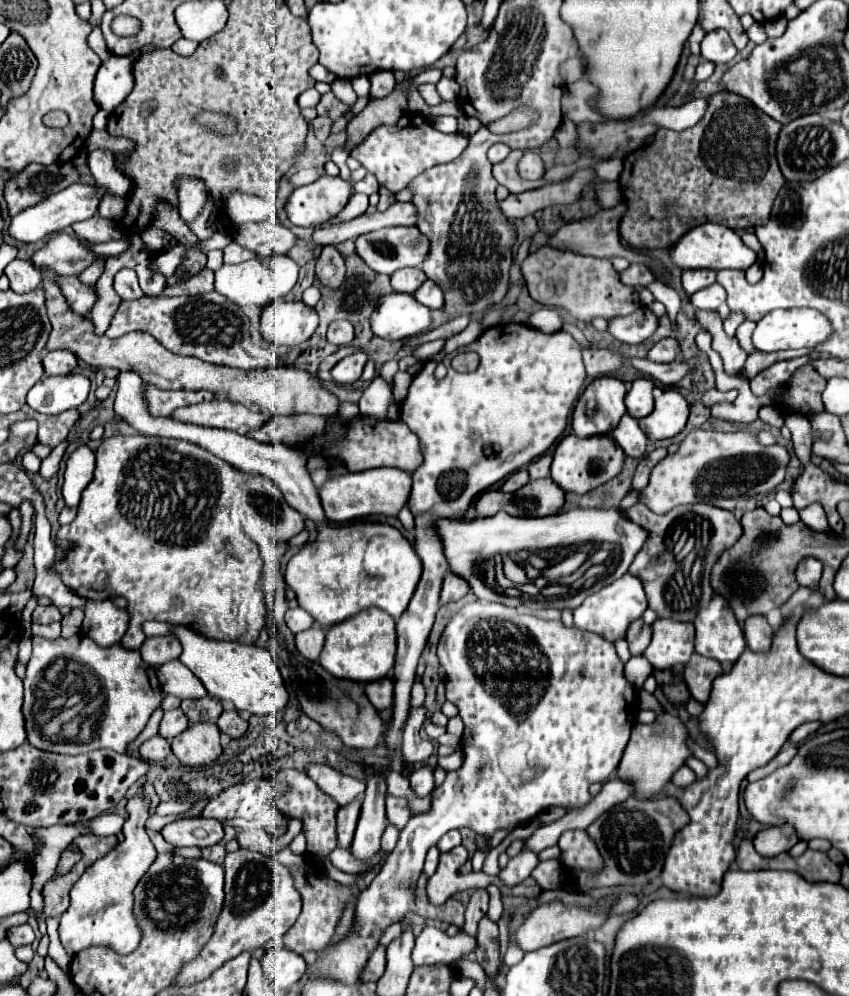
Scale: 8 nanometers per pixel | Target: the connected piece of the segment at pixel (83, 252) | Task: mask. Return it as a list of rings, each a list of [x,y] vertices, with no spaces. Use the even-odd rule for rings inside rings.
[[[54,234],[44,248],[40,248],[32,262],[42,268],[46,266],[50,272],[62,276],[62,274],[80,274],[90,264],[94,264],[100,256],[94,254],[86,244],[82,244],[72,234]]]

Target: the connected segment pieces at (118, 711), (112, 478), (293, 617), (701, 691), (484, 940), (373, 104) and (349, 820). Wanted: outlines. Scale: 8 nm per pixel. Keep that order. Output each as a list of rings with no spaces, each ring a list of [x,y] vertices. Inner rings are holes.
[[[76,634],[72,638],[58,638],[56,642],[44,640],[44,638],[32,638],[32,658],[26,666],[26,678],[24,678],[24,718],[26,718],[26,730],[28,730],[28,742],[40,750],[46,752],[58,752],[58,754],[82,754],[98,748],[112,748],[116,752],[126,752],[126,746],[144,730],[148,724],[152,712],[162,706],[164,692],[160,688],[156,668],[146,664],[140,656],[140,652],[128,652],[120,646],[100,648],[96,646],[86,634]],[[58,658],[74,660],[78,664],[84,664],[90,668],[94,678],[100,678],[100,710],[102,716],[98,718],[98,728],[94,732],[94,738],[90,742],[50,742],[40,736],[40,730],[32,716],[32,704],[34,704],[34,686],[42,678],[44,670],[50,668],[52,662]]]
[[[136,434],[136,436],[110,436],[110,438],[104,438],[102,440],[102,444],[98,446],[98,450],[96,450],[96,472],[94,472],[94,478],[92,478],[92,482],[86,486],[86,490],[82,492],[82,502],[80,502],[80,506],[78,506],[78,516],[76,516],[76,520],[74,522],[70,522],[68,526],[60,526],[60,530],[58,530],[58,534],[56,534],[56,540],[68,540],[68,542],[72,542],[72,548],[70,550],[62,550],[62,548],[56,548],[56,560],[54,560],[54,564],[52,564],[52,572],[54,574],[58,574],[60,576],[60,580],[72,590],[72,592],[76,592],[78,596],[82,596],[82,598],[86,598],[86,600],[99,600],[99,597],[108,597],[108,598],[116,598],[117,596],[121,596],[128,600],[127,611],[130,614],[130,624],[128,624],[128,629],[120,640],[120,644],[127,648],[128,650],[134,649],[138,650],[140,646],[142,646],[144,640],[146,640],[146,636],[144,632],[142,632],[142,622],[146,622],[146,620],[160,620],[160,622],[170,622],[170,624],[182,624],[182,626],[190,626],[194,632],[198,632],[198,634],[204,634],[206,638],[216,638],[216,640],[238,640],[244,632],[246,632],[246,624],[242,622],[238,622],[238,619],[243,617],[246,621],[246,616],[248,616],[248,606],[250,606],[250,599],[253,590],[256,588],[262,589],[264,593],[264,588],[262,588],[262,558],[258,556],[258,546],[254,546],[254,542],[250,542],[250,538],[246,538],[246,532],[244,532],[244,528],[242,528],[242,520],[240,520],[240,516],[238,516],[238,508],[234,506],[234,496],[236,494],[240,494],[240,486],[242,486],[242,472],[238,472],[234,466],[230,466],[228,462],[224,462],[224,460],[220,460],[220,458],[216,458],[212,452],[208,452],[208,450],[204,450],[204,448],[200,448],[200,446],[196,446],[196,444],[190,444],[190,442],[186,442],[186,440],[172,440],[172,438],[152,438],[152,436],[142,436],[142,434]]]
[[[298,606],[298,608],[286,612],[286,624],[288,624],[288,628],[290,628],[294,634],[298,634],[298,632],[302,632],[302,630],[312,628],[314,618],[312,618],[306,610],[302,610],[302,608]]]
[[[694,652],[690,662],[684,666],[684,682],[686,682],[692,698],[696,698],[700,704],[704,704],[710,696],[712,680],[722,672],[724,672],[724,666],[718,660],[710,660],[710,658]]]
[[[484,916],[478,924],[478,936],[476,936],[476,960],[486,970],[488,976],[496,978],[498,966],[500,966],[500,954],[498,954],[498,926],[488,916]]]
[[[408,80],[398,84],[394,88],[394,92],[386,98],[370,98],[368,106],[348,122],[348,128],[346,128],[346,132],[348,132],[346,148],[348,150],[358,146],[362,142],[362,138],[366,138],[374,128],[378,128],[382,124],[398,122],[398,118],[406,112],[406,98],[402,94],[406,84],[408,84]]]
[[[362,794],[358,798],[354,798],[350,804],[340,806],[336,820],[338,820],[338,844],[342,848],[350,848],[352,844],[352,836],[356,830],[356,822],[358,822],[358,814],[360,814],[360,806],[362,806]]]

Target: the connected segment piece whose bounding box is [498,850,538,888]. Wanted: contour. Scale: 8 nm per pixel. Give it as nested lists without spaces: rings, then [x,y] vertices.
[[[522,850],[518,856],[510,858],[508,866],[500,872],[500,880],[506,888],[512,888],[512,886],[518,886],[520,882],[524,882],[530,872],[534,870],[534,866],[538,864],[538,856],[534,852],[528,852],[528,850]]]

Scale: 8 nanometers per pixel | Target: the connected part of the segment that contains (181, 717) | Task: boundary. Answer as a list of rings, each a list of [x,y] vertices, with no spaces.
[[[180,708],[168,710],[164,712],[164,718],[160,722],[160,736],[164,736],[166,740],[172,740],[174,736],[178,736],[180,732],[184,732],[188,728],[188,718]]]

